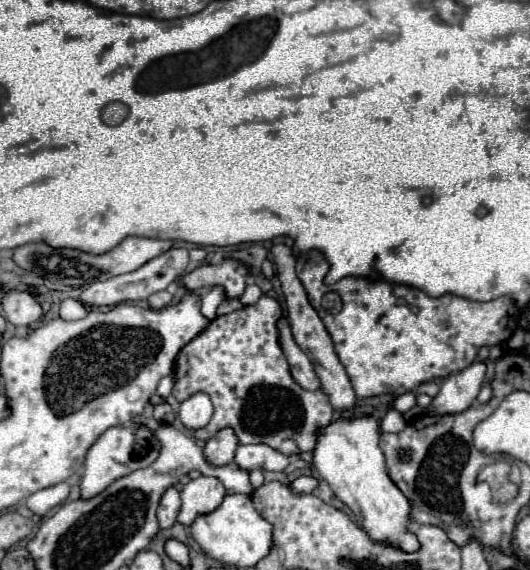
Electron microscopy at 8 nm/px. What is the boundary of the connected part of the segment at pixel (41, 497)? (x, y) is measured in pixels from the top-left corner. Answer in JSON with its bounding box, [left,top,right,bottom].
[24,482,70,516]

